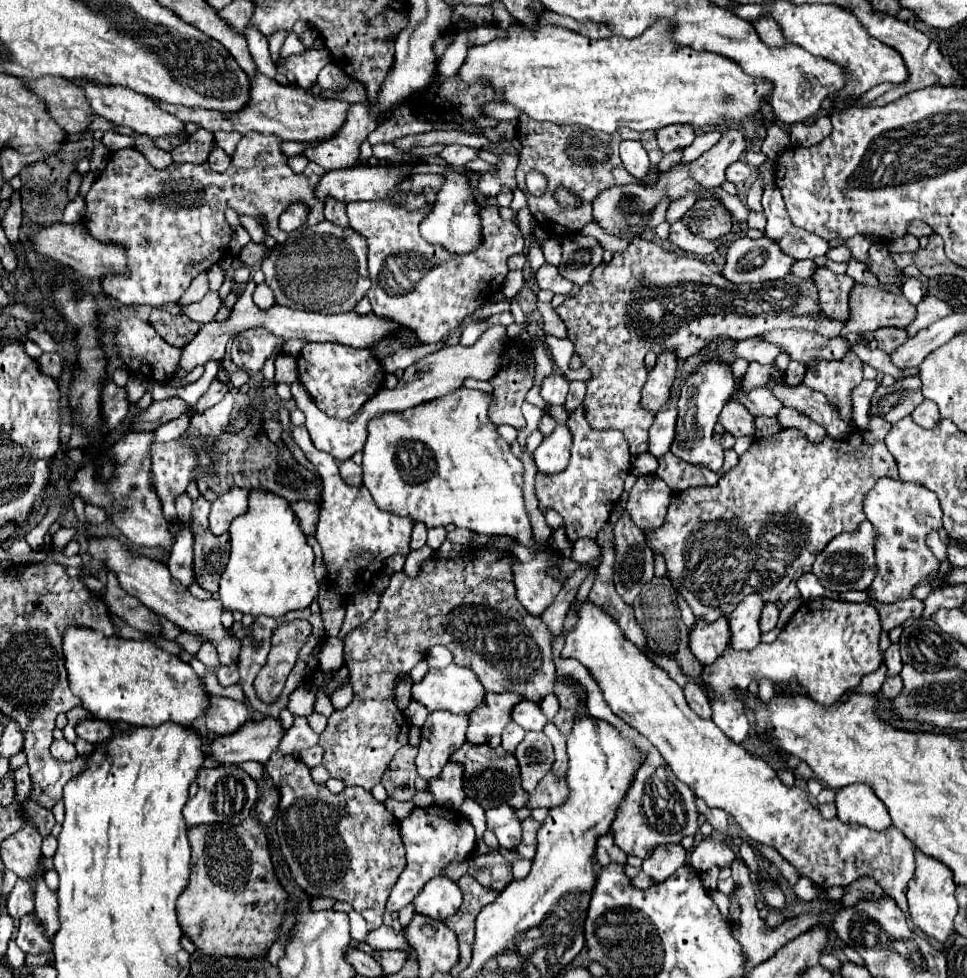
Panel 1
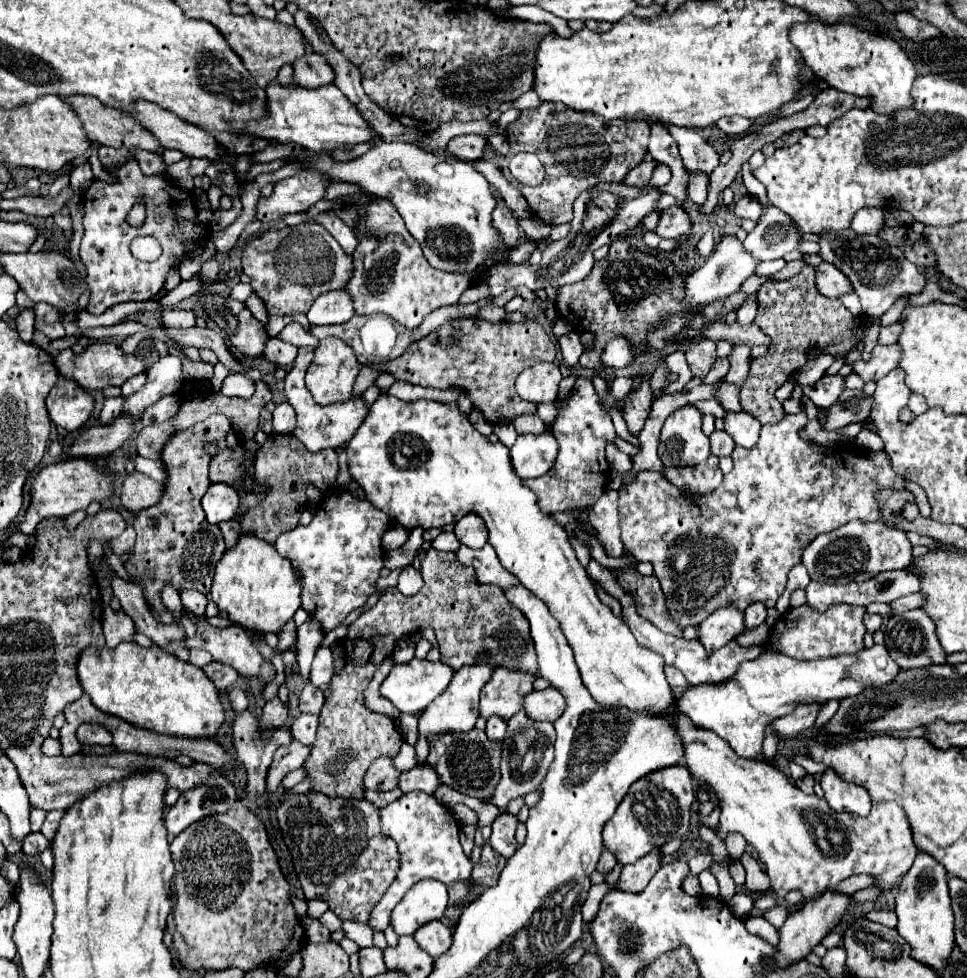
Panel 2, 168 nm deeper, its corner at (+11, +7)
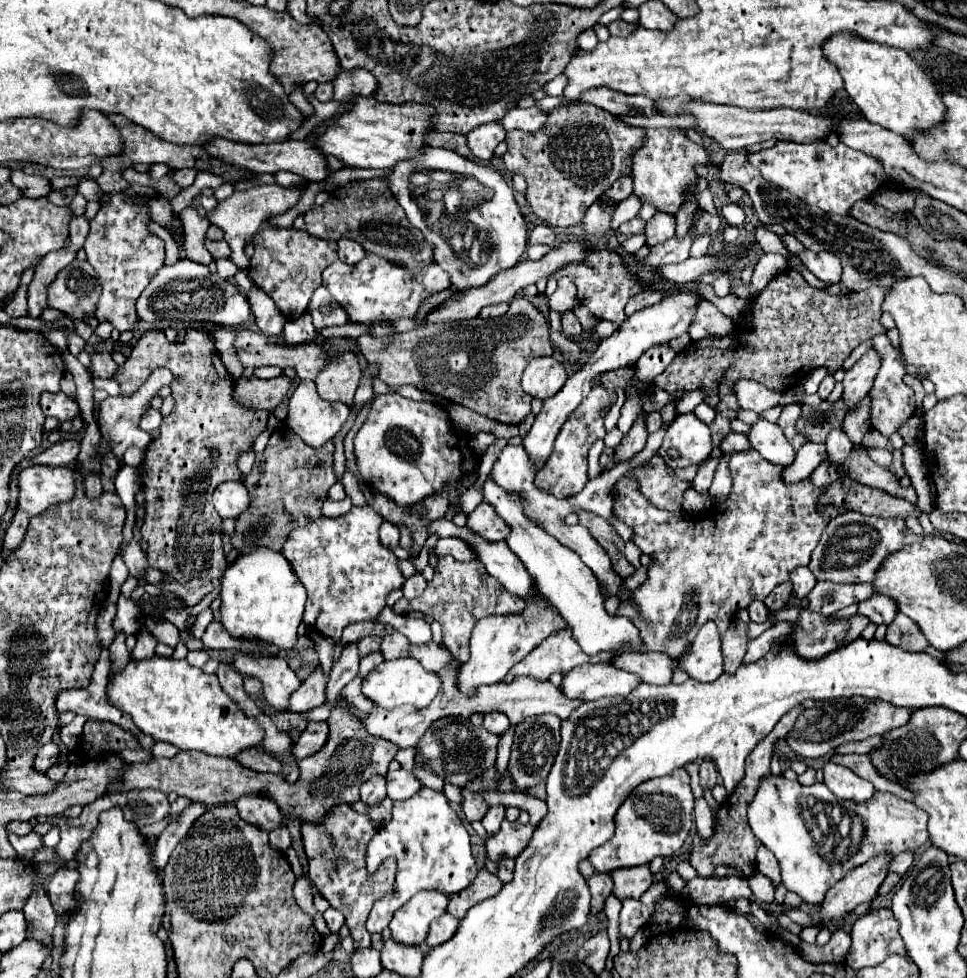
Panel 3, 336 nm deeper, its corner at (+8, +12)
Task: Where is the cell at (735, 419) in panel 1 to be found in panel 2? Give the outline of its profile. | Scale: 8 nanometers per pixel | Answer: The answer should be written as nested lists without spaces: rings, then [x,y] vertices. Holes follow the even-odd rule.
[[[728,412],[724,420],[724,430],[734,438],[738,446],[744,446],[744,448],[756,446],[760,438],[760,428],[762,424],[756,418],[752,418],[748,412],[738,412],[738,414]]]

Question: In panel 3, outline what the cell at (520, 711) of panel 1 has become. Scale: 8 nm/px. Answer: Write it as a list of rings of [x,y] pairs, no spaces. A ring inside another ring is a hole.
[[[587,663],[583,667],[575,667],[573,671],[569,671],[563,677],[559,689],[567,699],[595,701],[599,697],[627,695],[627,691],[635,689],[639,683],[641,679],[637,675],[617,669],[611,663]]]

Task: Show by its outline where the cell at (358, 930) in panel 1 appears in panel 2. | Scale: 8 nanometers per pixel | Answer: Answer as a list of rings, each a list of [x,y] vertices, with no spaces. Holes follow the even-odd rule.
[[[344,922],[342,930],[360,948],[373,946],[373,931],[368,928],[368,924],[362,924],[362,922]]]

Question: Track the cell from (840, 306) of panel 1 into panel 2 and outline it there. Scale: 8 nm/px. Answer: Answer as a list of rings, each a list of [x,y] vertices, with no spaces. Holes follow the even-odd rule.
[[[804,266],[800,274],[788,280],[764,282],[758,300],[760,308],[754,322],[772,340],[772,344],[768,344],[768,352],[764,356],[750,360],[750,370],[742,386],[740,398],[746,406],[746,412],[756,416],[762,424],[774,424],[784,416],[784,410],[774,396],[776,388],[806,364],[808,352],[812,348],[818,354],[824,352],[834,356],[836,360],[844,358],[852,348],[858,348],[864,338],[864,322],[862,318],[856,320],[854,314],[846,310],[840,300],[820,296],[820,292],[816,290],[812,266]]]

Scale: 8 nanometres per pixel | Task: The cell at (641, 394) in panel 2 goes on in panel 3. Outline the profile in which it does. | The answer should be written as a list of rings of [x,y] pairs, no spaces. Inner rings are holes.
[[[641,411],[637,421],[633,423],[631,431],[623,437],[623,441],[619,443],[619,447],[615,449],[615,461],[625,461],[625,459],[631,459],[633,455],[637,455],[643,447],[645,447],[645,441],[647,441],[647,427],[645,427],[645,413]]]

